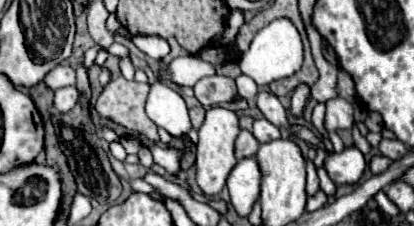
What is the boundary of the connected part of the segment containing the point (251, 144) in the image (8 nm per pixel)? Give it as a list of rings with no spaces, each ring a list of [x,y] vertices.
[[[242,130],[238,140],[236,140],[236,158],[246,158],[246,156],[256,156],[260,142],[252,136],[252,132]]]

